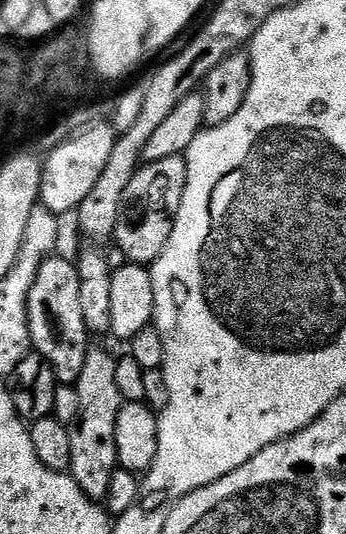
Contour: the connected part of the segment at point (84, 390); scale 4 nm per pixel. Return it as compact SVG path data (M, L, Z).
M90 348L83 359L83 375L79 375L75 386L79 395L79 415L75 415L73 424L69 426L71 435L69 473L74 483L91 500L98 503L104 502L107 487L111 485L111 475L119 468L115 447L115 419L119 419L123 402L119 395L119 387L115 384L117 362L118 358L112 357L107 350Z

